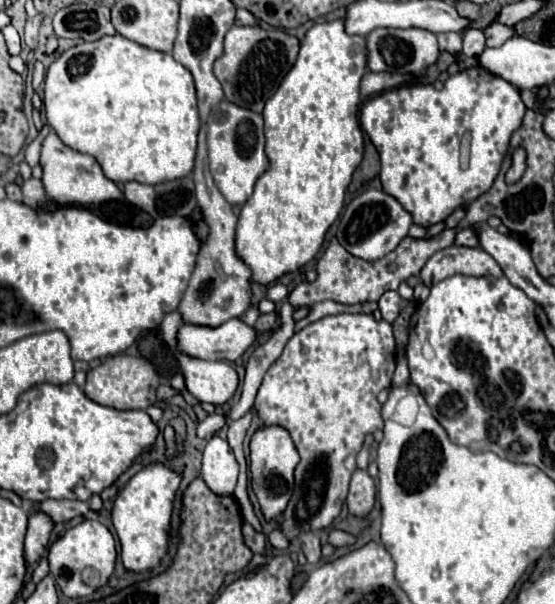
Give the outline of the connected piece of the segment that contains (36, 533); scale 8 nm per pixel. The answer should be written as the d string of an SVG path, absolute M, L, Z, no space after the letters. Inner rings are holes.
M44 513L30 515L28 533L24 539L24 557L26 557L28 565L34 565L42 557L42 553L48 547L50 533L52 533L52 521L48 515L44 515Z

